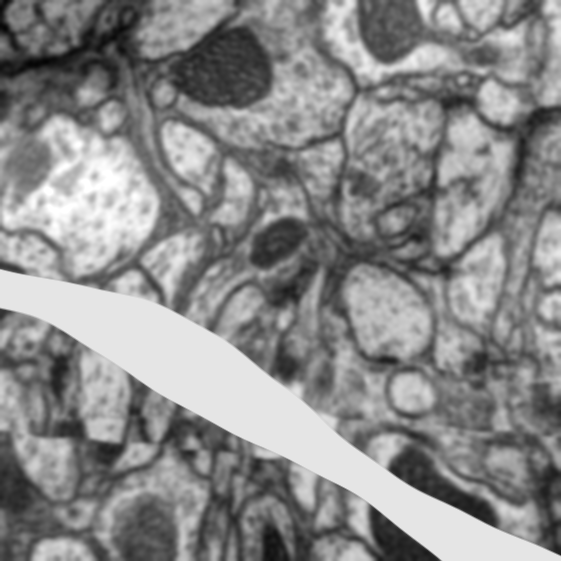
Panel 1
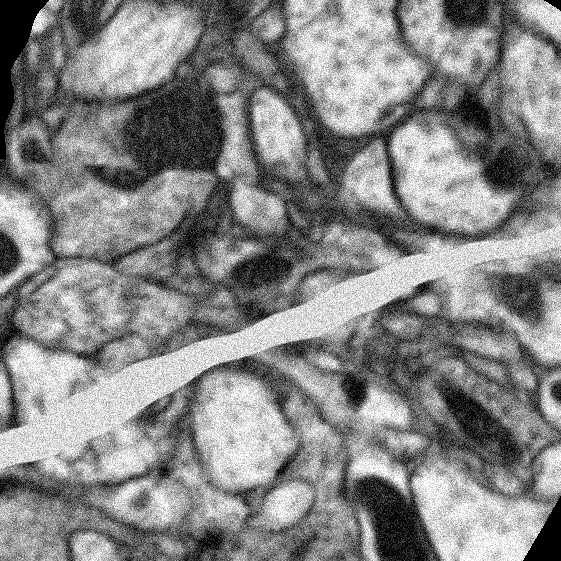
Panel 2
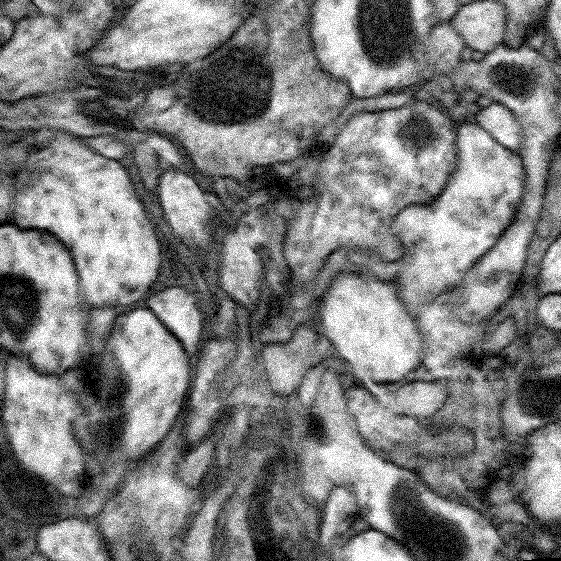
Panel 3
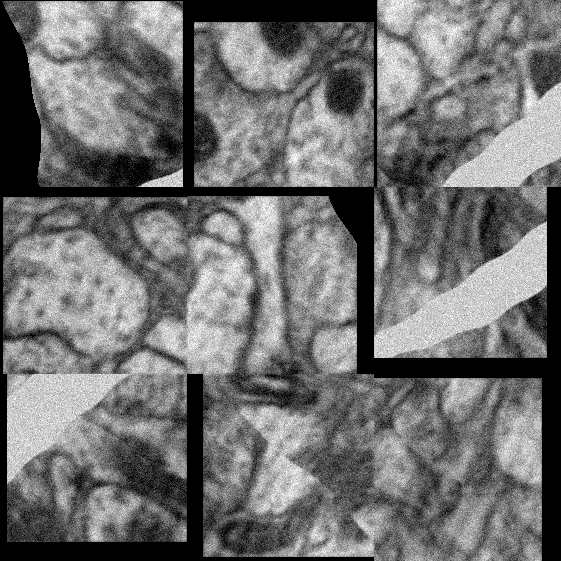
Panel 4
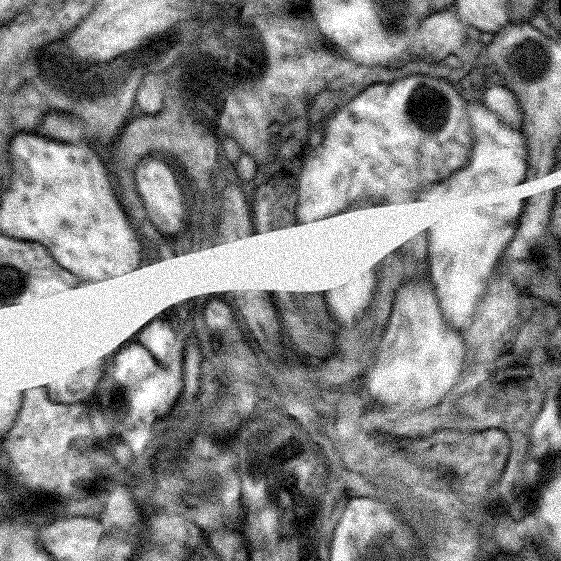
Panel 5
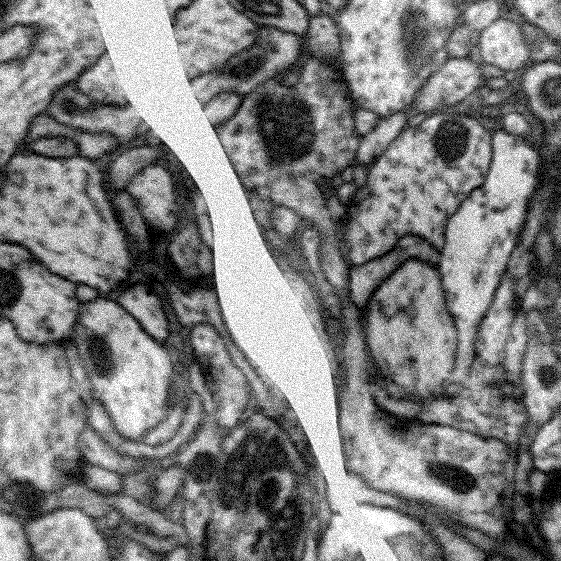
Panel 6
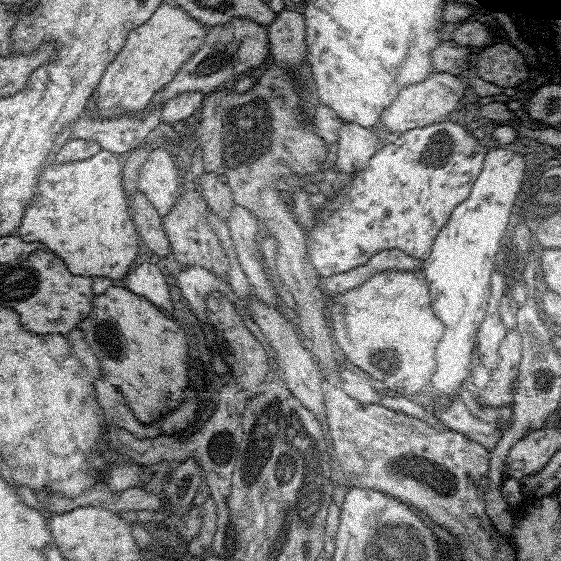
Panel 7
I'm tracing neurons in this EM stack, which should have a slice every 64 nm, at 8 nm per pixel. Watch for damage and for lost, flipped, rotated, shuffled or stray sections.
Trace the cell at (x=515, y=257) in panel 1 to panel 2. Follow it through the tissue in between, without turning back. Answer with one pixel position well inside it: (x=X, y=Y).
(x=17, y=526)

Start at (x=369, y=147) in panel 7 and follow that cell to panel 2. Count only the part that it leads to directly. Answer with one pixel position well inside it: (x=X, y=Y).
(x=28, y=289)

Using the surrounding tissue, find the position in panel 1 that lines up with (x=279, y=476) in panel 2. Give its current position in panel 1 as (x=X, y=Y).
(x=396, y=363)

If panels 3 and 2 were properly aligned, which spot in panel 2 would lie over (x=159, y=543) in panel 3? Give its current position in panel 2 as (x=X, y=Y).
(x=504, y=302)

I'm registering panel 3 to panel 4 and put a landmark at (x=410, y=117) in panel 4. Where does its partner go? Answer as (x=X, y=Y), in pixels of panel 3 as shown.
(x=389, y=386)

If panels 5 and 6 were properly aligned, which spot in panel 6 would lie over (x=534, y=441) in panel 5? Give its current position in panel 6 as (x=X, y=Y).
(x=540, y=454)

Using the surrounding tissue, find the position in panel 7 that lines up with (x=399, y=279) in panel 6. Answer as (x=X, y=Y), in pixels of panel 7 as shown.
(x=374, y=289)

